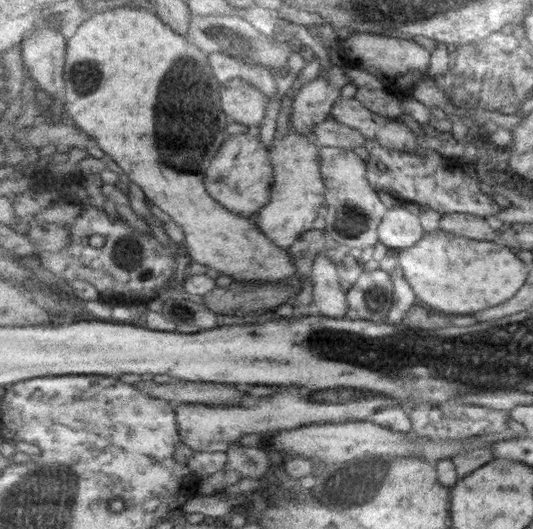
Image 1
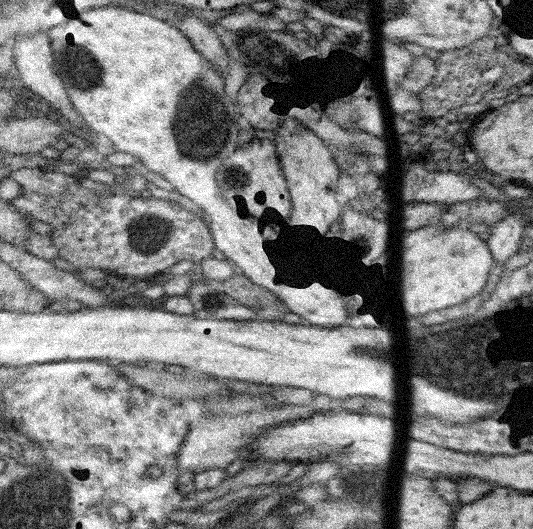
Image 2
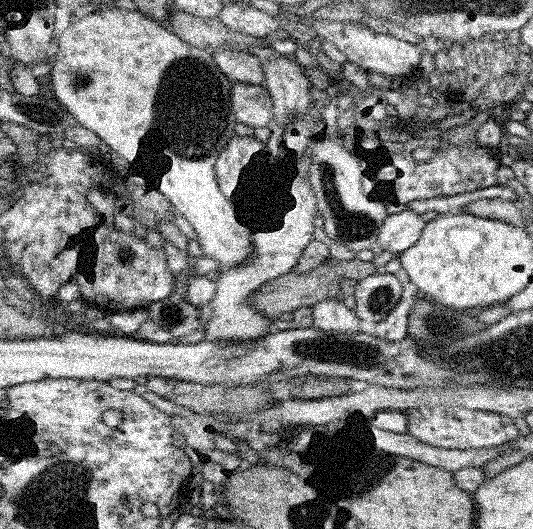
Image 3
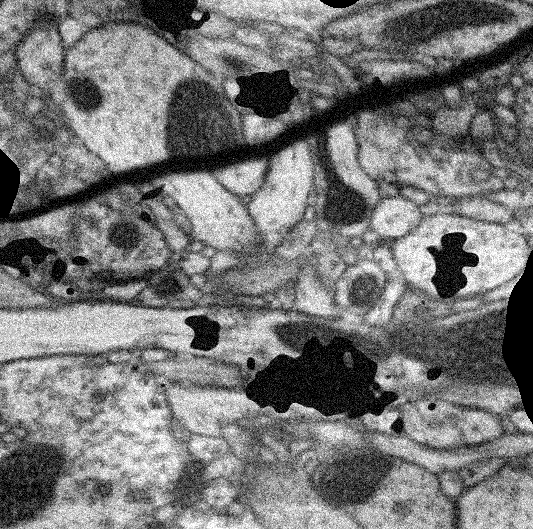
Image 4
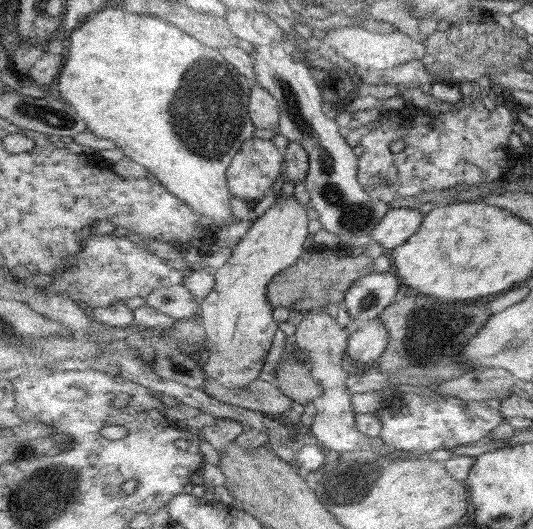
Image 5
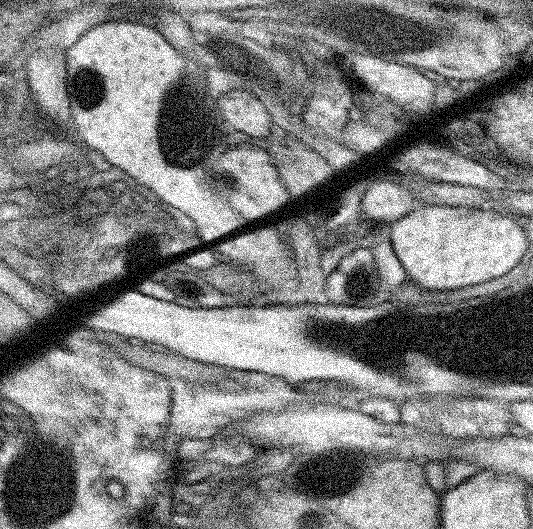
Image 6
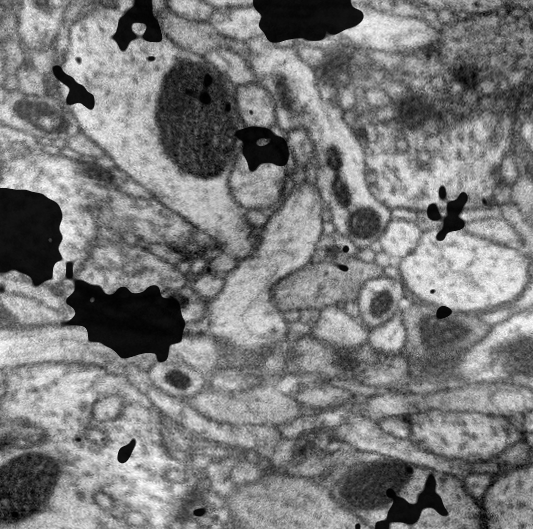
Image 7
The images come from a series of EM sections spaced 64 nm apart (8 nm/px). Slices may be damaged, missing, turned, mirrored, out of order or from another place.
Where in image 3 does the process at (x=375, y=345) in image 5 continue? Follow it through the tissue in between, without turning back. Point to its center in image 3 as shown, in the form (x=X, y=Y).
(x=397, y=328)

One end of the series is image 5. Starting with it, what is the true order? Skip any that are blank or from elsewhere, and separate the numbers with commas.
5, 7, 3, 4, 1, 6, 2

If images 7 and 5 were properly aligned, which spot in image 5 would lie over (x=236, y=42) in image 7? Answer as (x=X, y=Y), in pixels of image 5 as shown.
(x=253, y=49)

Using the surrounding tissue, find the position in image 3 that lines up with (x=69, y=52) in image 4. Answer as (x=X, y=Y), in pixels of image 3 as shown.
(x=60, y=39)

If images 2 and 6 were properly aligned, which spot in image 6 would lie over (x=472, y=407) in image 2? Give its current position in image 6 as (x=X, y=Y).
(x=471, y=385)

